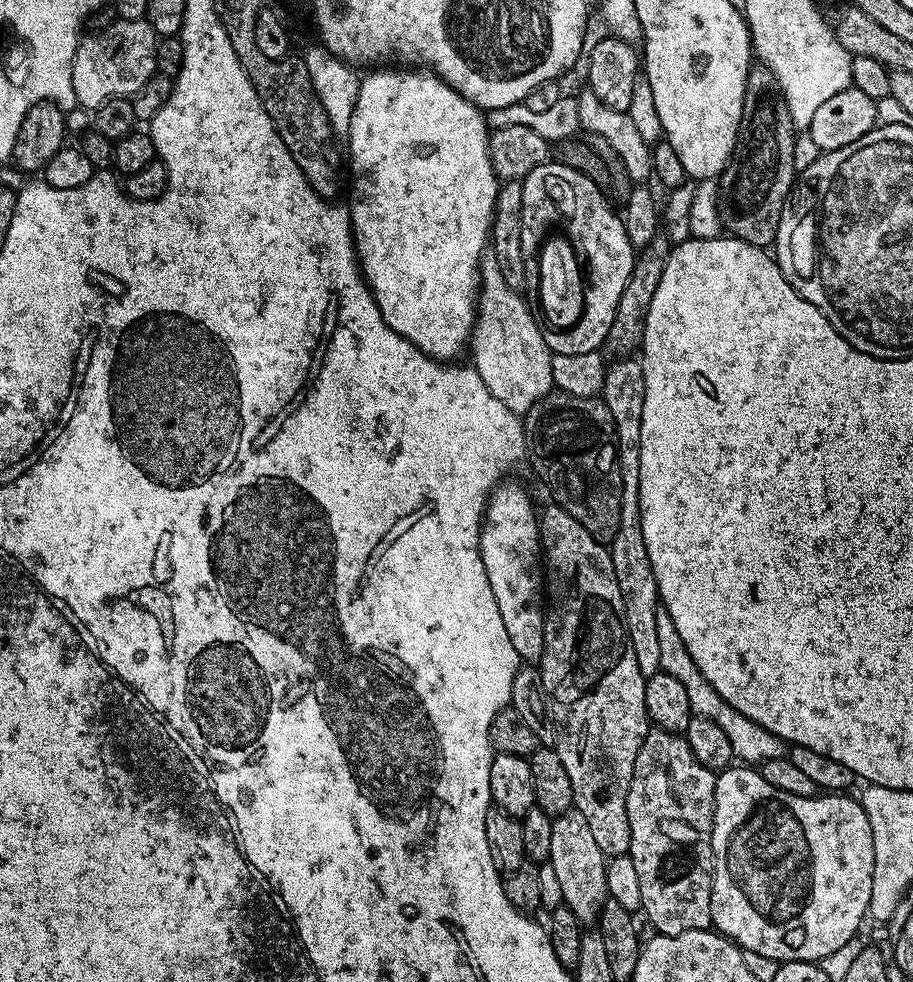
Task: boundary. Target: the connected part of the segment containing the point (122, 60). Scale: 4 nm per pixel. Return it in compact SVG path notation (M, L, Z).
M118 19L100 31L93 31L81 39L74 54L72 67L72 89L77 105L82 109L95 110L110 98L136 95L156 70L156 32L148 25L147 19Z

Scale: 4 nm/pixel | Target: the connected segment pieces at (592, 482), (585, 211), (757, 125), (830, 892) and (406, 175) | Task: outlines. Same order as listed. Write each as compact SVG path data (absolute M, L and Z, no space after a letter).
M553 390L541 398L528 412L523 413L524 446L527 463L532 463L540 480L548 484L552 491L551 499L565 508L598 543L611 545L614 534L618 534L618 526L622 522L622 478L620 477L620 458L616 450L616 427L610 410L603 399L574 398L574 394L566 394Z
M549 162L538 166L534 170L530 170L530 174L525 176L523 181L524 189L522 190L522 250L525 254L524 265L528 267L529 270L536 270L540 267L540 258L537 255L538 249L545 239L546 233L549 231L548 224L561 224L563 235L567 236L568 241L571 242L572 248L576 252L576 257L580 259L582 265L582 271L586 277L586 287L584 289L584 315L572 328L553 328L551 326L544 328L544 337L548 343L549 348L552 349L555 354L590 354L591 352L600 352L604 348L604 340L610 334L610 326L614 322L614 310L618 310L618 298L622 298L622 290L626 290L626 282L630 282L630 270L634 266L634 262L637 258L637 253L632 247L630 238L626 238L626 230L624 229L624 221L616 212L611 208L609 197L605 196L603 192L600 191L598 186L594 186L594 182L590 182L590 178L586 178L578 170L574 170L570 166L561 164L559 162Z
M753 66L748 71L744 109L736 149L718 177L718 207L723 231L756 248L775 245L782 206L798 175L794 168L794 146L798 132L792 126L788 107L769 68Z
M729 766L717 775L716 778L716 805L714 806L714 822L712 823L712 901L710 902L710 910L712 911L711 927L720 935L728 937L733 944L739 946L745 953L753 952L756 956L765 956L768 960L776 960L775 962L787 962L790 960L806 960L809 962L819 962L822 958L826 958L826 954L834 954L834 950L839 950L841 946L846 946L846 942L857 939L860 923L866 920L868 916L868 907L870 906L870 890L874 882L874 838L870 830L870 818L866 814L866 810L860 804L859 799L853 798L848 794L817 794L814 796L799 796L798 794L786 794L782 790L774 790L774 786L770 786L770 782L766 782L766 778L762 778L759 771L752 766Z
M384 66L379 70L372 70L367 77L366 75L360 81L360 89L358 90L358 98L354 102L354 114L347 117L348 123L348 152L346 148L346 168L352 171L352 201L346 204L348 215L352 217L352 235L356 242L356 259L360 261L360 273L363 274L364 280L368 283L368 288L372 292L374 302L378 306L378 310L382 314L382 318L386 322L386 326L390 326L390 330L394 330L402 338L406 338L414 346L418 346L418 350L422 350L425 354L432 357L437 362L452 362L457 359L456 355L460 351L469 347L474 325L476 323L476 302L475 299L480 291L480 262L486 255L486 249L490 244L490 233L492 231L492 215L494 214L494 206L496 205L496 195L501 186L494 166L490 162L490 154L488 153L488 137L490 135L489 126L485 120L485 113L476 105L470 103L462 94L454 91L449 84L444 83L435 72L431 70L420 70L424 72L399 72L396 68L388 68L392 66Z

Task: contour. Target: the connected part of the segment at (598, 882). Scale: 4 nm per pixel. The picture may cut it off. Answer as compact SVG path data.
M563 812L553 819L552 825L554 835L550 838L550 858L547 863L552 864L558 874L559 885L562 886L563 907L574 910L577 921L595 921L604 901L609 899L604 852L598 850L598 842L594 842L594 834L580 812Z

